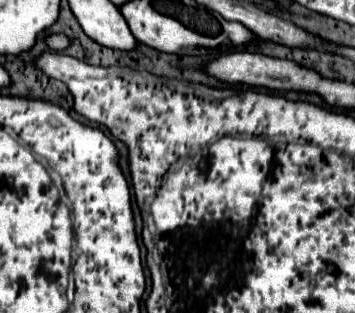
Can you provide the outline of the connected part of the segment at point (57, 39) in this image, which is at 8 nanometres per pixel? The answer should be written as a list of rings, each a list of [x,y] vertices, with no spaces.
[[[51,34],[51,36],[47,36],[47,44],[49,44],[49,48],[51,50],[55,50],[55,52],[61,52],[61,50],[65,50],[65,48],[69,48],[69,38],[67,36],[63,36],[63,34]]]

